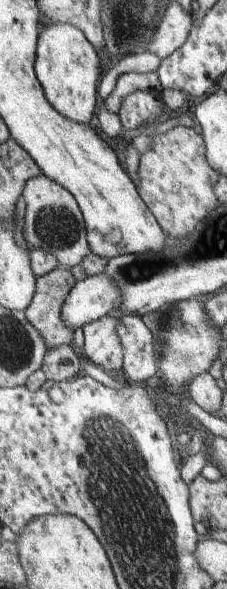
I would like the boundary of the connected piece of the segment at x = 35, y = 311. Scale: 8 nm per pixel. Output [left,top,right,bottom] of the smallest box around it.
[26,267,75,349]

